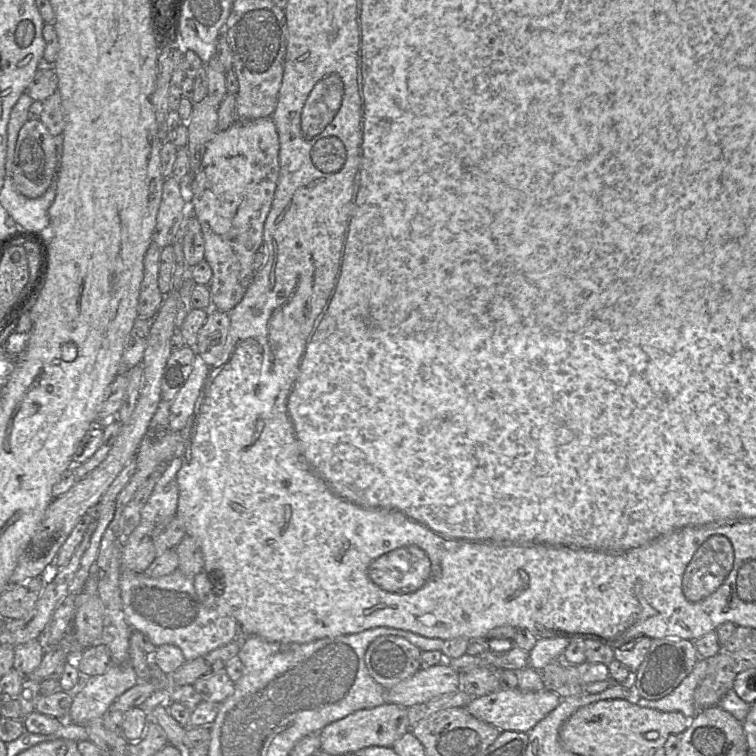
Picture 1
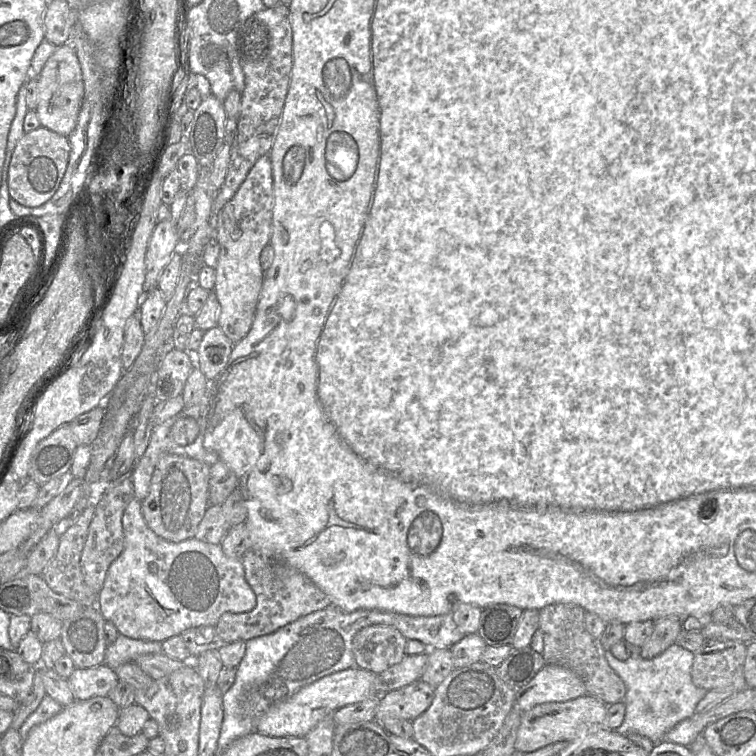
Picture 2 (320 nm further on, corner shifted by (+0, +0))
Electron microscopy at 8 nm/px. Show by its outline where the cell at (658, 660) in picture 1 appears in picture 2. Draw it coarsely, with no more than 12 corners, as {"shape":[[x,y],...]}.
{"shape":[[574,603],[539,610],[546,664],[566,667],[606,705],[626,685]]}

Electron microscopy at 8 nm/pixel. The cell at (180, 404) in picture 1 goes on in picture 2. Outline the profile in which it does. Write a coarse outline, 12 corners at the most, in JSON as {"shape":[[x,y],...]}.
{"shape":[[136,497],[97,608],[163,642],[256,605],[221,544],[156,535]]}

